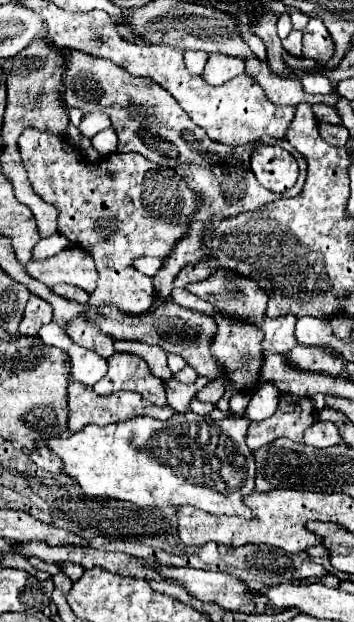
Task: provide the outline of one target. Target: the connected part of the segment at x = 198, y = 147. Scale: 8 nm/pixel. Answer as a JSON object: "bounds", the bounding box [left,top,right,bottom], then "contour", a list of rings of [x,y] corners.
{"bounds":[64,51,306,297],"contour":[[[64,51],[68,59],[66,75],[64,75],[64,101],[68,107],[76,107],[80,111],[104,111],[112,119],[112,127],[118,133],[118,147],[128,147],[130,151],[142,153],[146,159],[170,165],[176,169],[200,197],[200,207],[196,211],[194,223],[188,229],[188,237],[176,244],[174,261],[164,261],[164,267],[154,277],[156,293],[160,297],[170,297],[176,275],[188,265],[198,261],[210,261],[210,255],[204,253],[204,231],[206,225],[214,219],[236,217],[246,211],[256,211],[276,199],[294,197],[302,191],[306,179],[306,161],[298,151],[294,157],[300,165],[298,183],[286,193],[266,191],[254,177],[250,169],[250,155],[254,147],[226,147],[222,143],[212,141],[204,129],[200,129],[178,105],[178,101],[156,81],[146,77],[134,77],[126,69],[120,69],[116,63],[100,57],[90,57],[82,51]]]}

